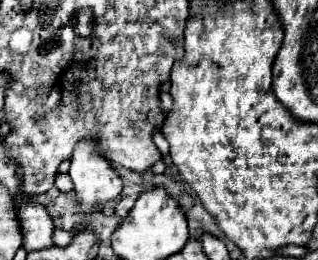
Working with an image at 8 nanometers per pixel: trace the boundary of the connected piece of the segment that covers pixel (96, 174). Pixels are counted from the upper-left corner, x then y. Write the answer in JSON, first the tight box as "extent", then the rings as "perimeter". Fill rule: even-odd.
{"extent":[70,137,122,213],"perimeter":[[[94,137],[78,141],[72,153],[70,177],[78,195],[80,207],[88,213],[100,207],[100,203],[114,199],[122,191],[122,179],[116,175],[110,161],[102,155]]]}

